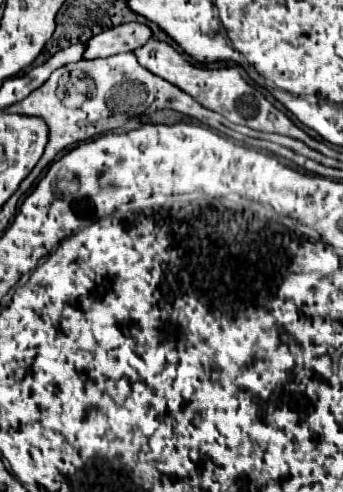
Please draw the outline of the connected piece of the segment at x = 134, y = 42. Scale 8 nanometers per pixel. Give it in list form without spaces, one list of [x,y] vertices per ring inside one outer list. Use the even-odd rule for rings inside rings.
[[[125,23],[113,29],[107,29],[87,43],[87,55],[83,59],[97,59],[97,57],[111,57],[125,51],[135,51],[151,41],[153,33],[143,23]]]

